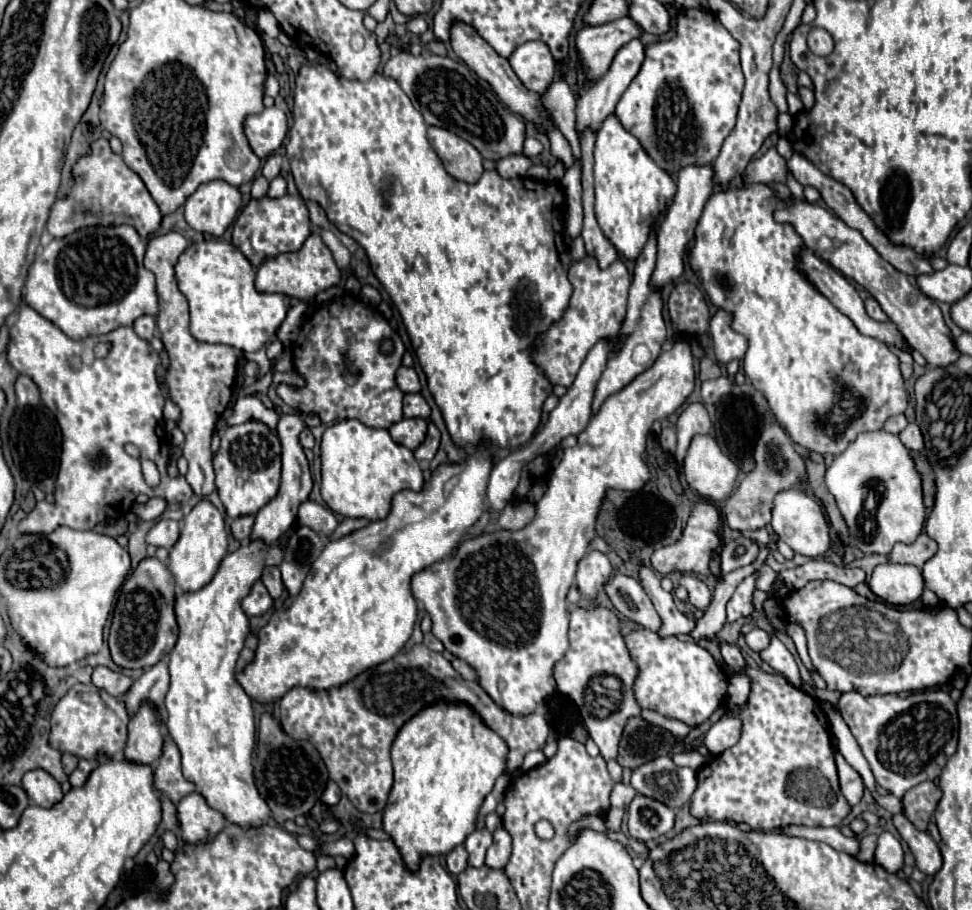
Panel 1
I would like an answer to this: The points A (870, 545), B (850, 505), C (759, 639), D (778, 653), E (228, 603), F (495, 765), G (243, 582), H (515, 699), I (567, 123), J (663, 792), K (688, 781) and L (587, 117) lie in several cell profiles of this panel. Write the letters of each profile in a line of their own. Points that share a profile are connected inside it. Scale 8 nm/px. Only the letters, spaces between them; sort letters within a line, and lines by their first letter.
A B
C
D
E G
F
H
I
J K
L

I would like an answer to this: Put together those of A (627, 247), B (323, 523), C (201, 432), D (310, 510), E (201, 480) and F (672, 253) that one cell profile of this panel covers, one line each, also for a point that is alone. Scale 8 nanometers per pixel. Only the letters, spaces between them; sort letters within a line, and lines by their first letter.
A
B D
C E
F

